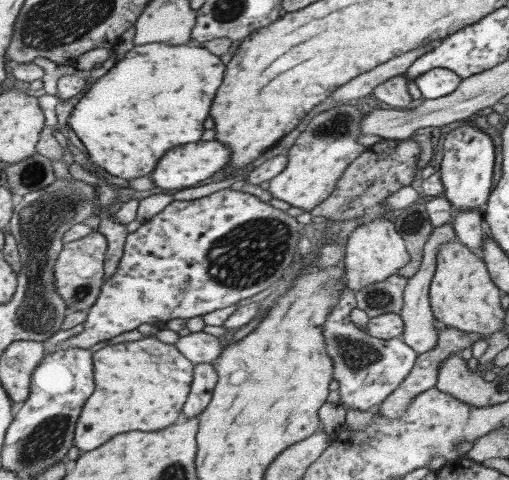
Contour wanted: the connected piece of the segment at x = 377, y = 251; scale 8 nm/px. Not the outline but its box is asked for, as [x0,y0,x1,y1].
[344,217,409,292]

